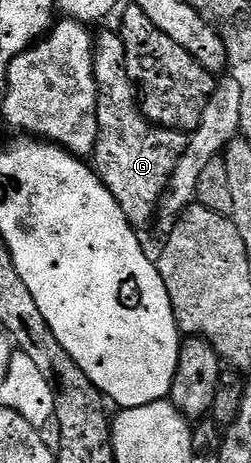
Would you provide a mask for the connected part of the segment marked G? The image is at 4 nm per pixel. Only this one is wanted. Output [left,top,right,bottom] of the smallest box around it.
[92,30,188,229]

